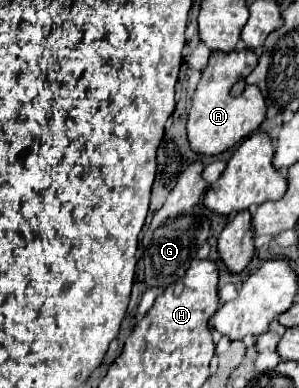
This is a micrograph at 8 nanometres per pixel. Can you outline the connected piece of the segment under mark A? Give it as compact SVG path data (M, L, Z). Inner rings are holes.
M247 47L235 49L231 53L211 53L209 63L203 69L203 75L193 93L193 103L189 109L187 135L189 135L193 151L205 153L205 155L219 155L259 129L267 113L265 99L259 87L247 85L241 95L237 97L231 95L231 87L241 77L247 77L255 69L257 59L259 59L257 53Z

